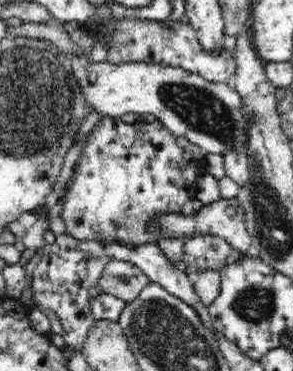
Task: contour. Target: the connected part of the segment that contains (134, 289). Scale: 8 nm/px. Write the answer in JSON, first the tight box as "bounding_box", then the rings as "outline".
{"bounding_box":[98,259,150,304],"outline":[[[110,259],[98,284],[102,292],[129,304],[150,282],[149,277],[132,262]]]}

